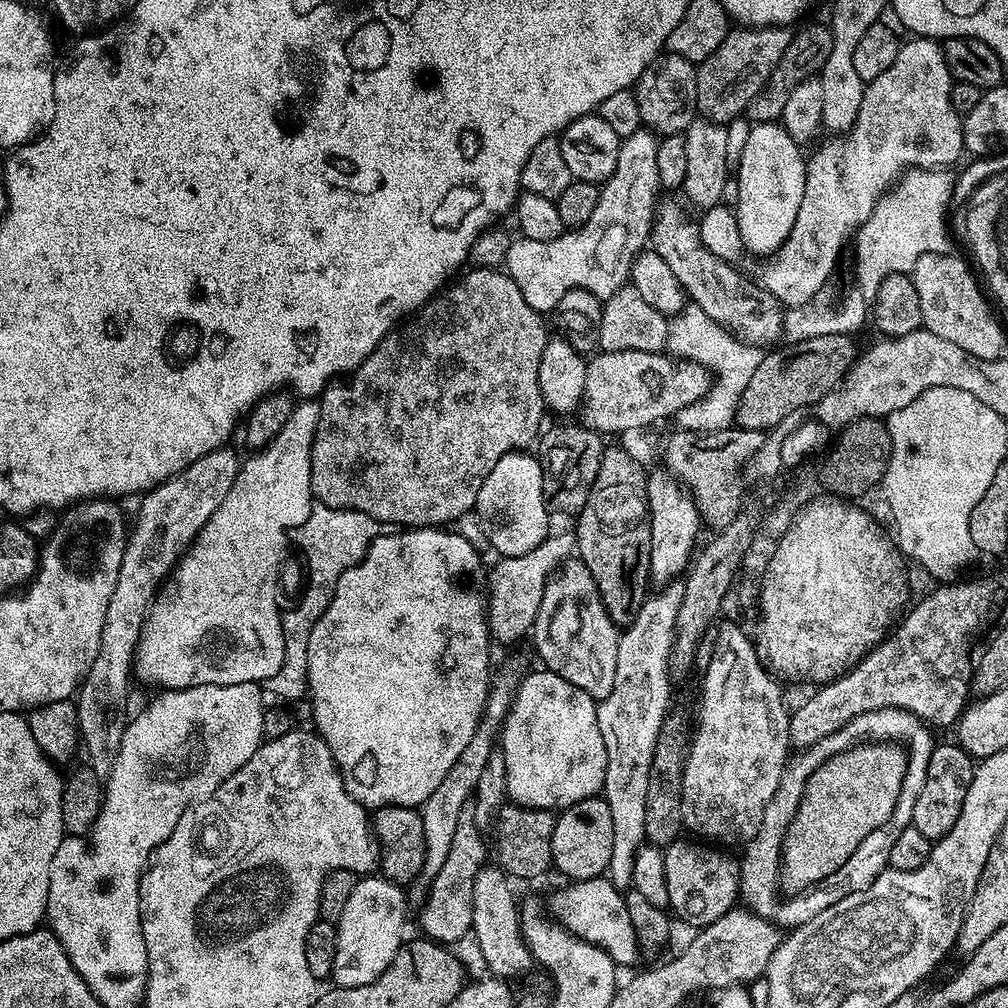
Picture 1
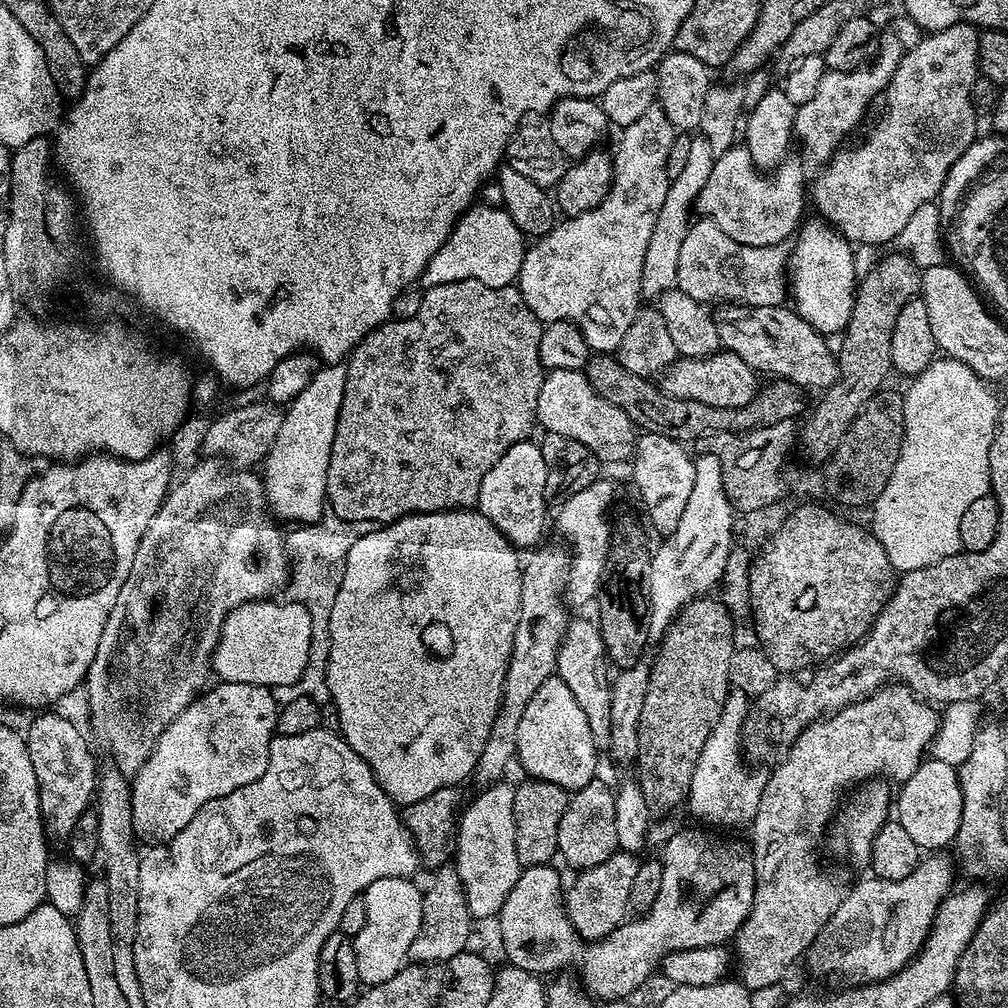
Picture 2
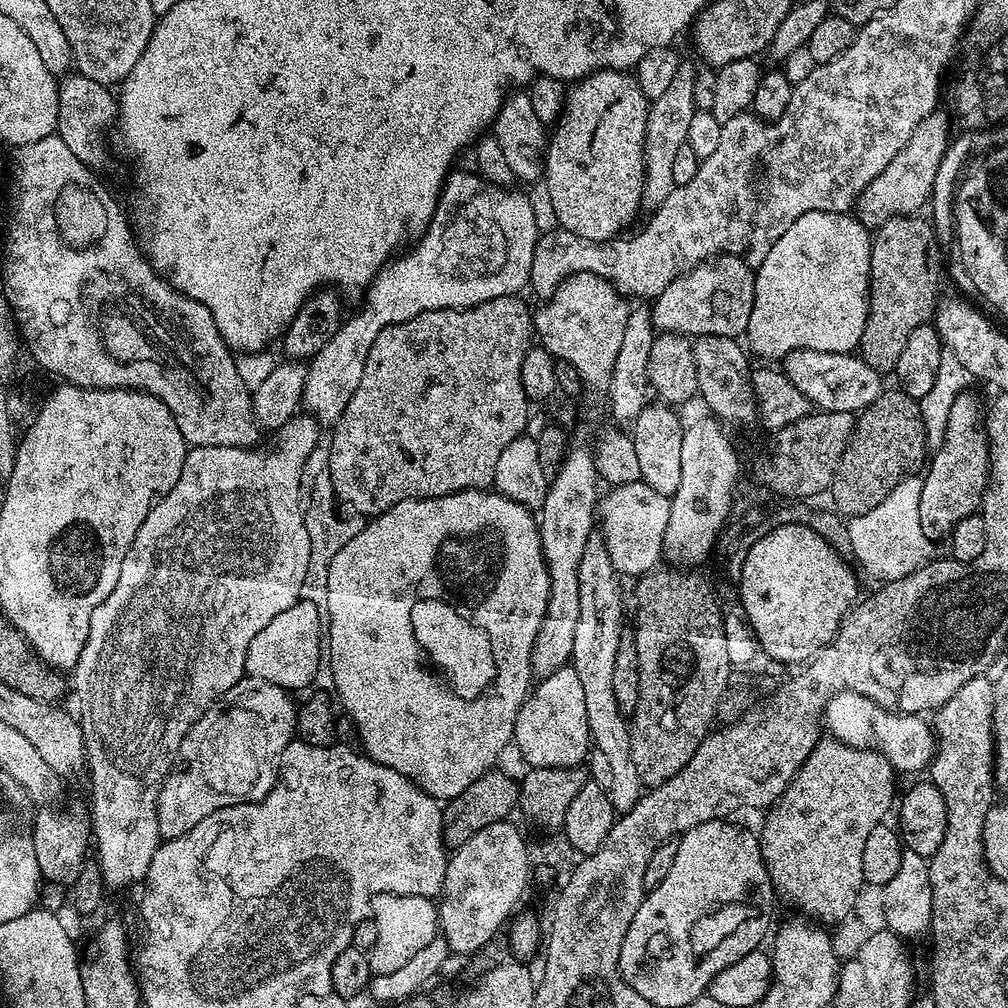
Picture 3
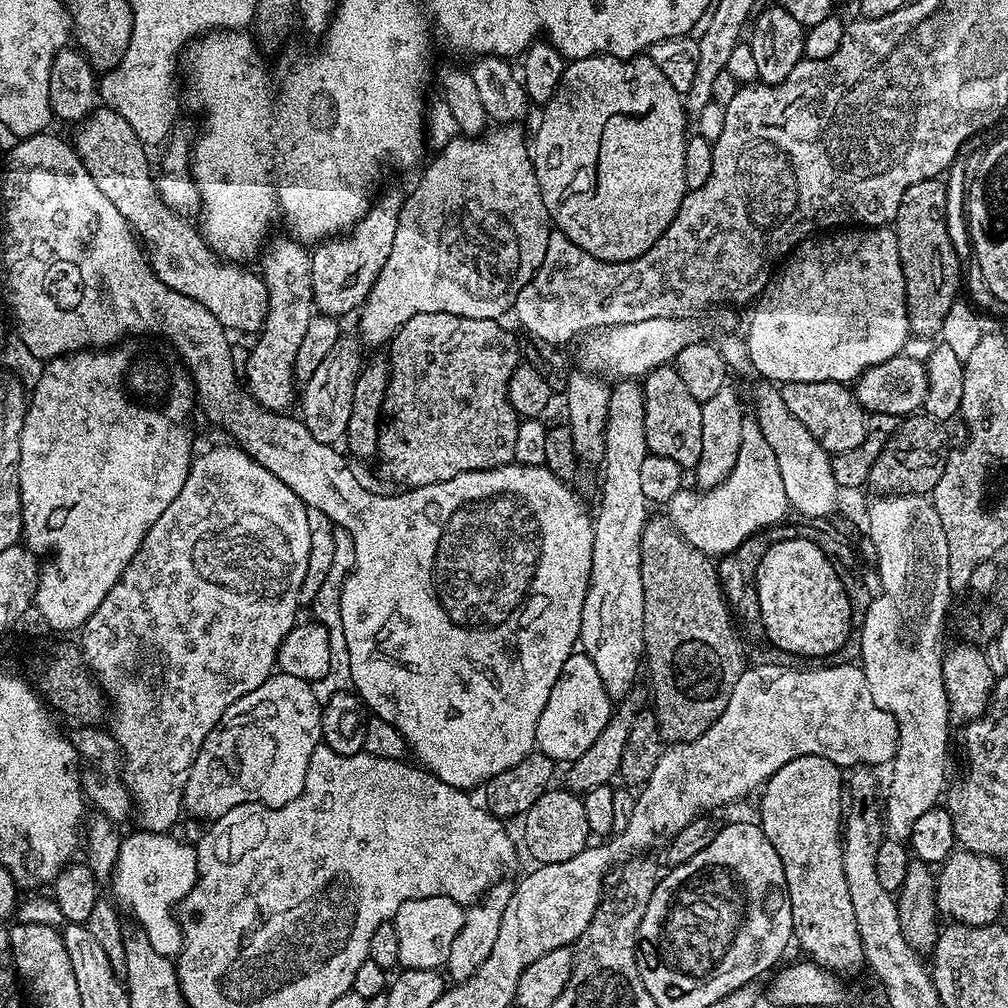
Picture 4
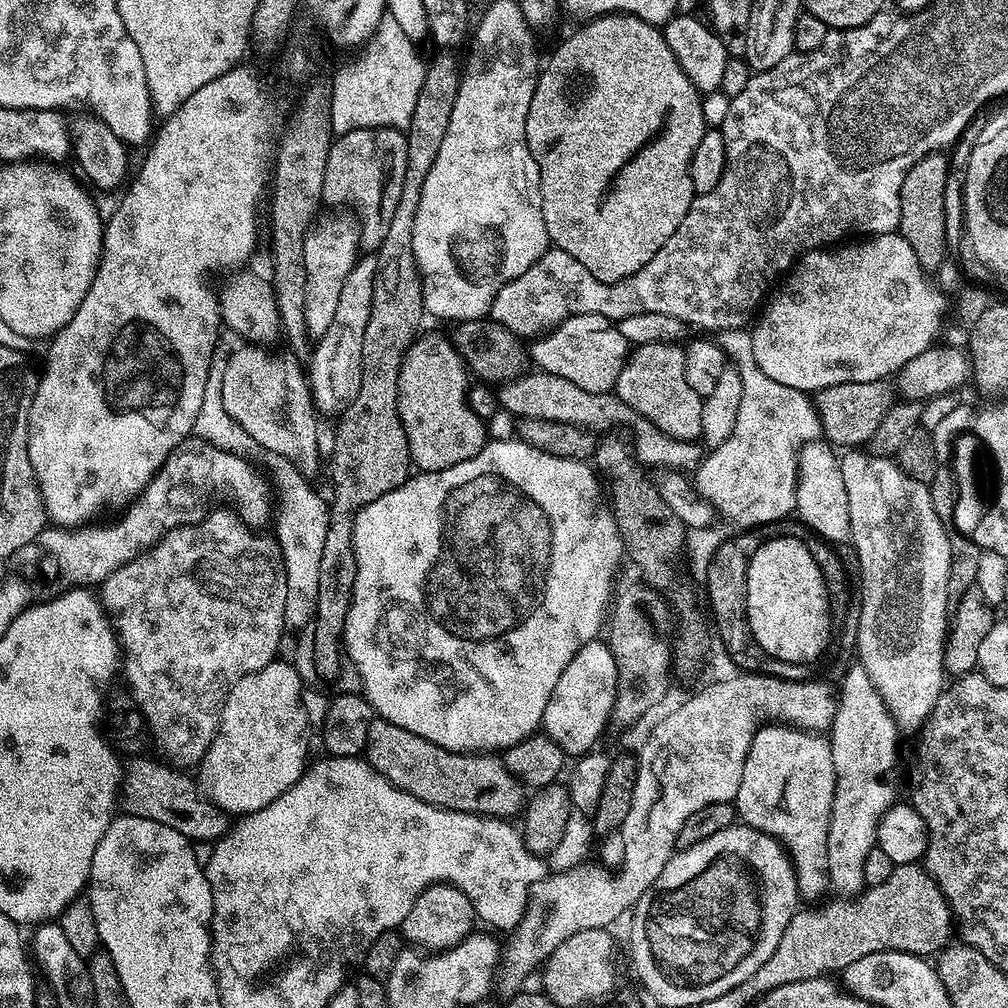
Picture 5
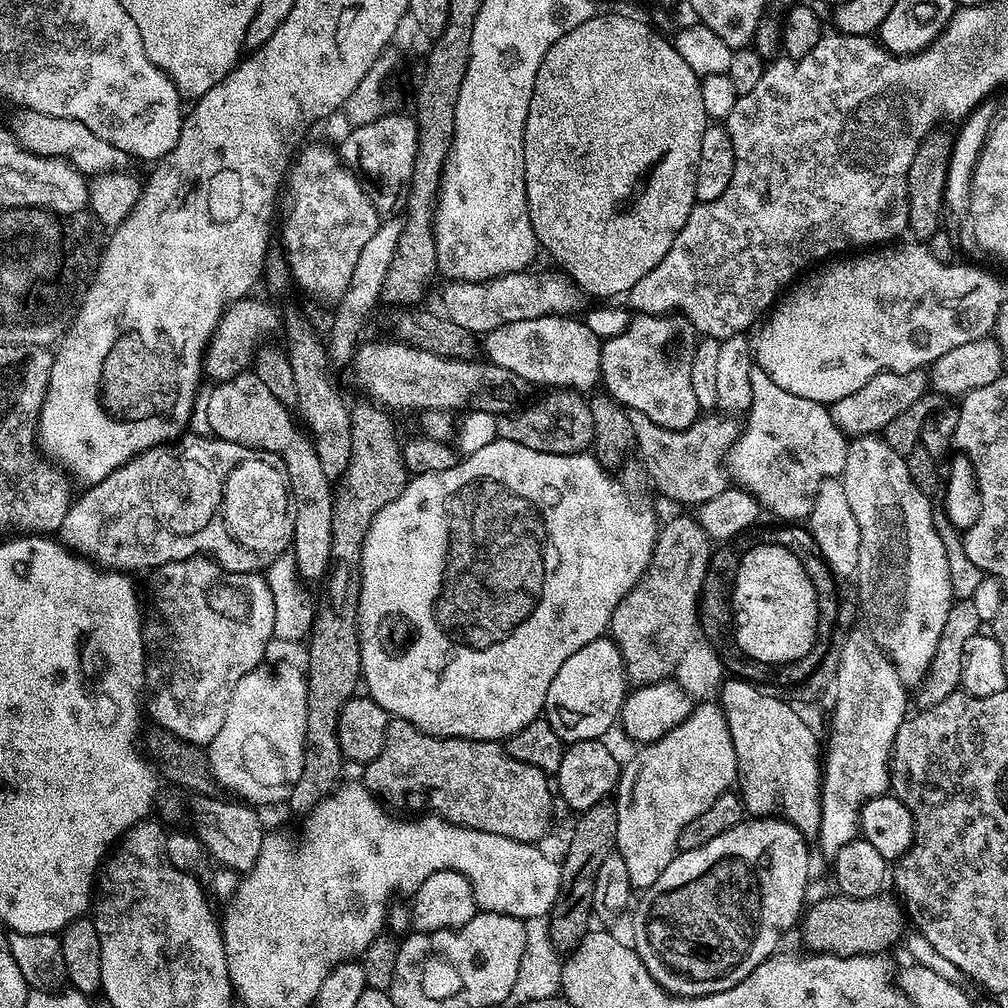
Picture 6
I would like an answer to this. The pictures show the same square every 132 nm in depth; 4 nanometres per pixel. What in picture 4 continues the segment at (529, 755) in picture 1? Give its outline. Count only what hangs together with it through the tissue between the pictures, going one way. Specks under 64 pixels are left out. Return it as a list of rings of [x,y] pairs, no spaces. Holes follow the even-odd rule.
[[[573,651],[562,666],[562,674],[554,682],[550,698],[546,698],[546,706],[538,718],[536,748],[545,752],[553,762],[560,762],[563,756],[568,762],[577,760],[604,733],[614,715],[612,705],[614,700],[609,696],[594,662],[582,651]]]

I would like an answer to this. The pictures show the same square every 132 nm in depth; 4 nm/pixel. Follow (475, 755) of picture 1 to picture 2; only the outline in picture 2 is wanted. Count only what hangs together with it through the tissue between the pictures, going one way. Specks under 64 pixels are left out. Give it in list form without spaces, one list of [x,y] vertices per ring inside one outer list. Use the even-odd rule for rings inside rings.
[[[548,543],[533,547],[522,564],[522,602],[518,606],[518,626],[514,630],[514,646],[506,666],[500,709],[494,718],[494,726],[490,726],[490,738],[486,738],[486,746],[482,746],[474,773],[474,780],[480,786],[499,781],[508,763],[516,760],[518,722],[522,722],[522,714],[530,698],[534,698],[538,686],[554,675],[559,646],[570,621],[569,614],[564,613],[565,601],[562,599],[568,587],[570,552],[569,549],[567,552],[556,544]]]

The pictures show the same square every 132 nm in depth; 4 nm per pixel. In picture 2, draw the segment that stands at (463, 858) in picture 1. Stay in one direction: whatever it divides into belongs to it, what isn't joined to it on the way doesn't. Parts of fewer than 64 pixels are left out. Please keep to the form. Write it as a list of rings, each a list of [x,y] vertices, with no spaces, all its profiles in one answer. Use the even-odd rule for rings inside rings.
[[[445,866],[435,873],[429,888],[423,889],[422,924],[414,942],[410,942],[408,960],[418,964],[437,964],[454,958],[469,947],[474,919],[464,897],[463,884],[455,867]]]

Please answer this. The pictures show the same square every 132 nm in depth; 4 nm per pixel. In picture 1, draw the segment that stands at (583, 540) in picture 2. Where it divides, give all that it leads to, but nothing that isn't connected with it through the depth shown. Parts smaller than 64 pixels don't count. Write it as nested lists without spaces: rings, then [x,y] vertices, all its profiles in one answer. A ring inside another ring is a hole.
[[[571,531],[549,535],[530,554],[518,554],[497,559],[486,584],[486,615],[488,631],[493,641],[501,640],[504,644],[512,644],[531,633],[542,603],[543,591],[546,590],[549,577],[566,560],[573,555],[574,536]]]

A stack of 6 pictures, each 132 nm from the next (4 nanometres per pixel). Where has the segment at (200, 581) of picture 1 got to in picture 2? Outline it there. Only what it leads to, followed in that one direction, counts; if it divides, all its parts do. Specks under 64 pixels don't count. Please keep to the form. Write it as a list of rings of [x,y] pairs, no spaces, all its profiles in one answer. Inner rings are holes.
[[[328,362],[317,367],[306,390],[283,409],[282,426],[278,426],[274,446],[270,446],[262,461],[264,499],[273,517],[296,520],[292,522],[302,525],[312,524],[322,516],[323,475],[325,467],[330,466],[342,394],[346,394],[346,367],[340,362]],[[273,599],[253,600],[250,604],[243,604],[232,609],[224,617],[224,624],[220,627],[220,641],[212,651],[212,670],[223,683],[246,682],[247,684],[261,684],[264,688],[285,686],[300,680],[300,676],[307,668],[310,654],[310,630],[308,628],[310,614],[306,608],[298,608],[284,603],[281,608],[273,607]]]

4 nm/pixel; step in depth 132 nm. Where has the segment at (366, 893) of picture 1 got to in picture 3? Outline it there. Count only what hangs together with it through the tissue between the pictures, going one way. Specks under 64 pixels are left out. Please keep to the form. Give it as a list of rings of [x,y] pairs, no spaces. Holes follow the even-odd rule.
[[[376,896],[370,905],[370,916],[378,922],[378,938],[368,953],[373,976],[394,974],[438,935],[438,908],[426,896]]]

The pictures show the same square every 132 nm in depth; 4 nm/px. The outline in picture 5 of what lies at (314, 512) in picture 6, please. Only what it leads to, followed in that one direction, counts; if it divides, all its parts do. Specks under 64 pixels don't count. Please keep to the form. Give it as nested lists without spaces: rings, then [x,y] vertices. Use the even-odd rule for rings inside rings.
[[[248,342],[234,352],[223,377],[225,408],[261,444],[265,453],[273,452],[281,461],[296,464],[312,478],[320,468],[320,436],[316,433],[318,411],[312,401],[309,377],[291,351],[267,352],[266,349]]]

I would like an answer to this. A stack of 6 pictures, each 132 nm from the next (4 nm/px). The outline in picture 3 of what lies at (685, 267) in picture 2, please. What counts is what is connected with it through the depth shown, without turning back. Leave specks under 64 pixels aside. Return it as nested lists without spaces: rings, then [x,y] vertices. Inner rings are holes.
[[[720,254],[679,276],[651,305],[654,328],[679,332],[687,338],[743,337],[748,330],[756,294],[756,274],[753,265],[747,262],[744,256]]]

